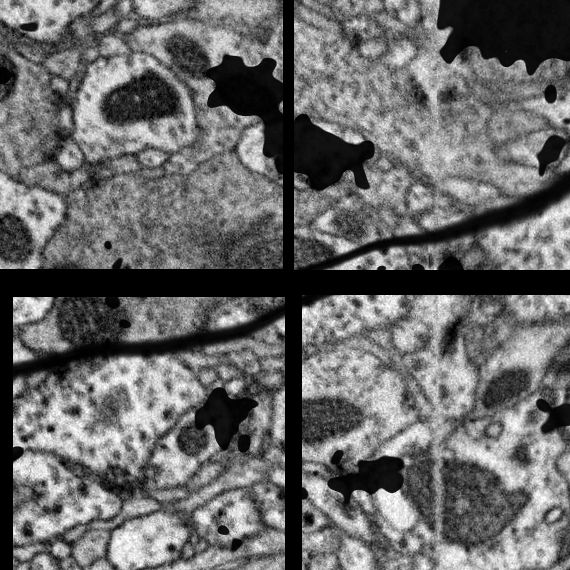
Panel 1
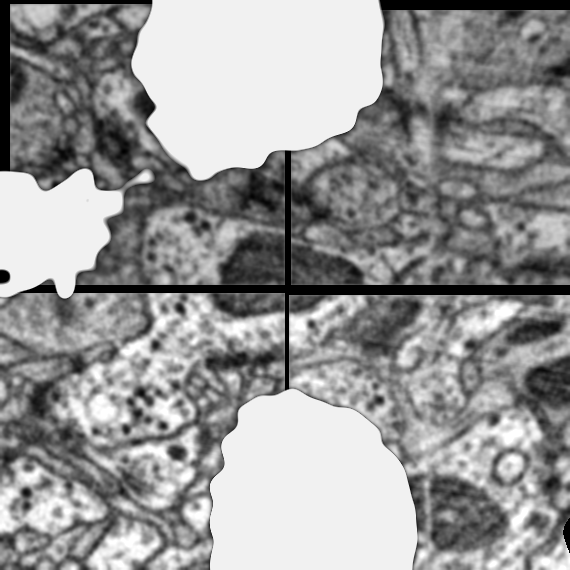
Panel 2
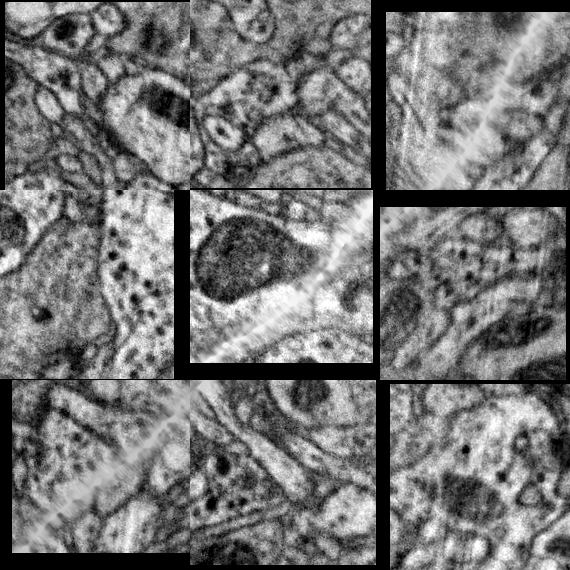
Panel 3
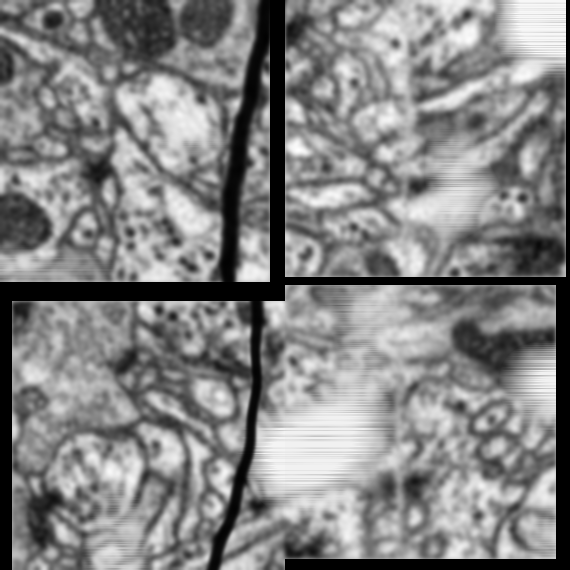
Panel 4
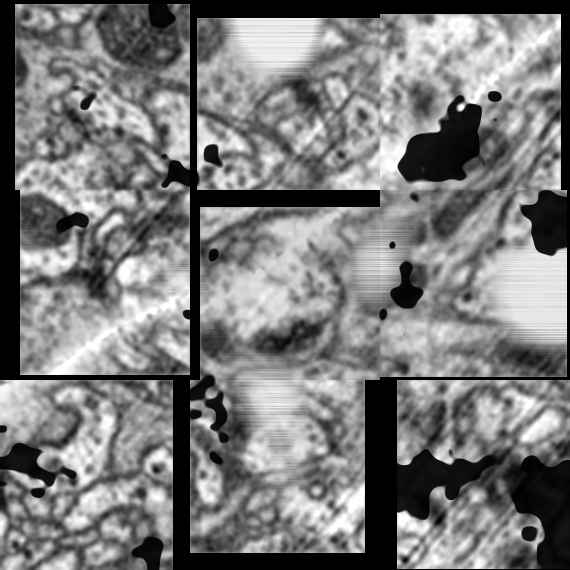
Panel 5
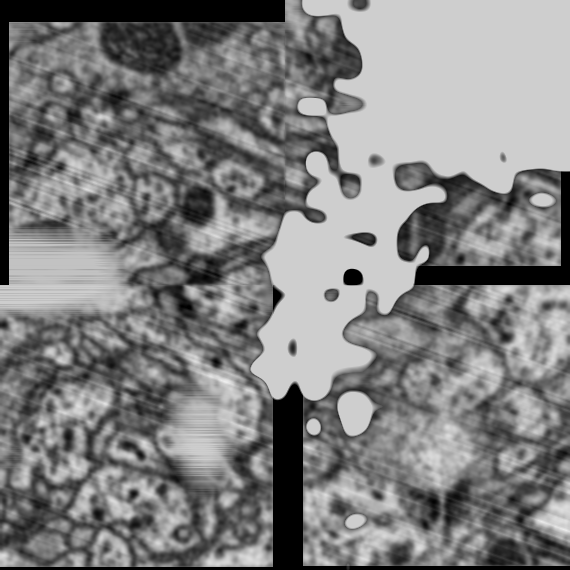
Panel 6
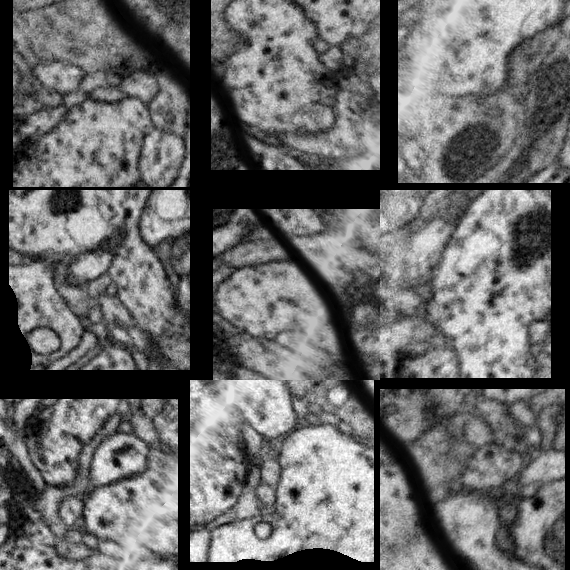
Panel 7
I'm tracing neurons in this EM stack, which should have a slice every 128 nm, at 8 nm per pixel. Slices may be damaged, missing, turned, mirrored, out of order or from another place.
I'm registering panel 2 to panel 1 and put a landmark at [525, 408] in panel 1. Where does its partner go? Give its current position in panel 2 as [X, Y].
[515, 422]

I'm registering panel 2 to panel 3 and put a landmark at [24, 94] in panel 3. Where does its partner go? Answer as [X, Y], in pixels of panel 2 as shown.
[34, 91]

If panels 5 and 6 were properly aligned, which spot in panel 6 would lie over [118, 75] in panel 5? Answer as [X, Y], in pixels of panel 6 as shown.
[122, 86]

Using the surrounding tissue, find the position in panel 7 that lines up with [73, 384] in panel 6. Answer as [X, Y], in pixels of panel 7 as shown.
[79, 405]

